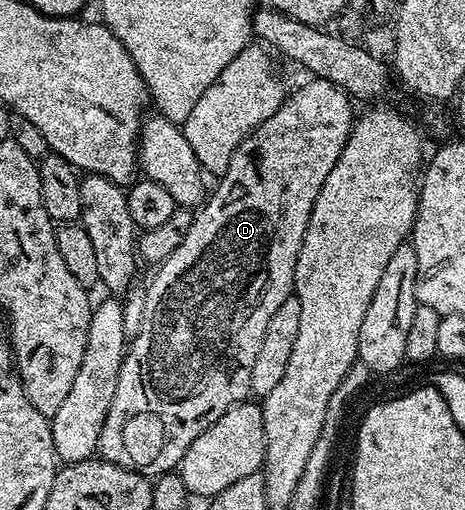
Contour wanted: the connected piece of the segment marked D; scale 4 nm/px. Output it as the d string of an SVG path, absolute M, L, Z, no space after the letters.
M321 77L308 79L308 82L306 82L301 89L296 89L293 93L291 90L291 92L285 96L282 107L278 107L278 111L274 111L274 115L270 115L270 119L266 119L266 123L262 123L258 126L258 128L240 144L238 151L234 151L234 159L230 159L230 167L226 167L223 177L215 182L216 190L214 190L213 193L211 190L210 196L205 200L202 208L193 216L192 222L190 223L190 231L186 231L186 239L182 239L182 244L173 251L170 255L170 259L160 262L158 268L153 272L157 273L153 275L152 282L146 285L146 307L142 315L142 331L138 331L138 339L134 339L127 346L124 362L118 375L118 387L114 387L114 403L110 403L110 411L106 415L102 435L100 436L98 453L103 460L126 467L130 471L140 473L149 479L155 479L159 477L161 473L171 473L179 466L182 455L186 455L186 447L190 447L190 443L194 443L194 439L198 439L198 435L202 435L202 431L206 431L206 427L210 427L210 423L218 423L218 419L222 419L222 415L226 415L226 411L230 411L230 407L234 407L239 401L245 400L245 398L252 393L250 375L254 368L254 359L258 359L258 347L262 347L262 339L266 339L266 327L270 327L270 319L273 318L274 311L278 311L278 307L282 307L282 303L286 303L286 299L293 296L294 271L298 263L298 251L302 247L302 239L306 235L306 227L308 226L308 220L312 214L314 203L318 199L318 191L322 191L322 183L326 183L326 175L330 175L330 171L334 171L334 163L338 163L338 155L342 155L342 147L346 147L346 139L352 130L354 112L352 113L351 104L353 105L353 102L350 100L348 94L345 93L343 89L338 88L334 83L330 83Z

